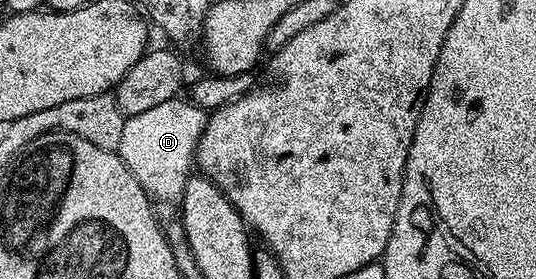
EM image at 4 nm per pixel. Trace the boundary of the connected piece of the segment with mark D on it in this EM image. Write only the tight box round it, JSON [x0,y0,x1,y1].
[117,98,207,204]

